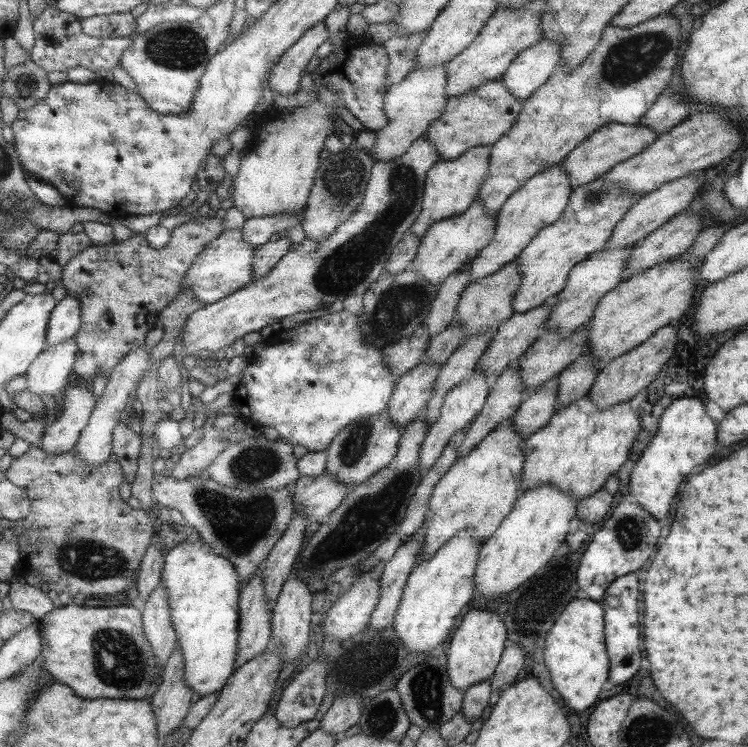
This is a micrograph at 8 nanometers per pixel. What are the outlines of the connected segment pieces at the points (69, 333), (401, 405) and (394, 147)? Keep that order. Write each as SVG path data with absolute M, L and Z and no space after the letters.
M67 294L62 301L57 302L57 307L51 314L45 349L52 349L54 346L71 340L80 328L80 303L72 297L72 294Z
M422 362L402 376L385 410L394 426L405 428L423 414L428 399L432 397L441 366Z
M432 66L432 68L418 68L408 73L408 76L400 82L394 84L386 92L386 102L384 112L389 117L390 122L382 129L376 131L376 143L372 150L369 150L369 155L377 162L390 162L398 156L402 156L409 150L414 141L420 137L424 137L430 125L438 120L444 114L445 107L448 106L450 96L446 96L446 85L449 84L449 79L446 78L446 66Z

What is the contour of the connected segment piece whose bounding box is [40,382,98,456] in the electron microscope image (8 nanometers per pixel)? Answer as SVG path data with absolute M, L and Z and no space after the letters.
M84 382L66 388L63 400L62 414L43 430L40 448L49 456L70 453L74 449L98 402L91 385Z

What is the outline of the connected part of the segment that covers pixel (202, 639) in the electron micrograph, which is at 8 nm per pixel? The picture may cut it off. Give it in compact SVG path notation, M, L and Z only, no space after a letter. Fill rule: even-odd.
M199 538L191 542L186 539L166 553L161 578L164 578L163 586L172 608L170 618L186 660L184 682L192 692L198 692L202 697L218 693L238 669L238 637L241 636L241 579L238 578L238 570L230 560L214 554L212 546L205 544L204 540Z

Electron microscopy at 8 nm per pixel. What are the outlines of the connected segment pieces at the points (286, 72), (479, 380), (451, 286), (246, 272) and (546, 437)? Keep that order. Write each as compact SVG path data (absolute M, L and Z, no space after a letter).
M318 22L279 59L270 72L269 85L273 94L293 95L304 73L312 68L313 56L318 47L333 35L326 30L326 22Z
M475 372L466 383L455 386L446 394L445 402L441 408L441 416L431 427L429 427L429 432L426 434L425 441L422 442L421 445L422 468L425 470L430 469L444 453L450 440L456 438L457 435L461 436L462 429L469 426L477 417L477 414L485 408L489 396L486 378L487 377Z
M470 262L464 269L451 273L440 285L438 295L431 304L430 313L422 325L428 335L437 337L444 333L457 317L458 303L470 284L472 264L473 262Z
M242 228L222 232L198 254L197 260L182 279L182 291L188 290L192 299L206 305L219 302L222 298L236 293L253 280L256 248L250 242L246 242Z
M586 394L570 406L556 411L544 428L525 440L522 487L528 491L540 484L556 484L556 488L578 501L604 489L610 476L628 460L630 446L640 432L640 416L630 405L632 401L598 410Z

